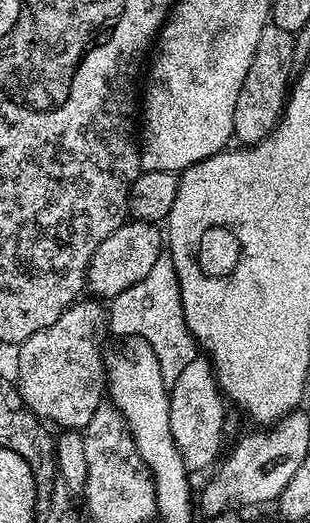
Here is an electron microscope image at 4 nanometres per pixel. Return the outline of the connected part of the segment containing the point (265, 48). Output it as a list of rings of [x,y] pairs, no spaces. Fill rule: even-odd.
[[[272,24],[265,27],[263,36],[259,40],[259,48],[255,48],[255,60],[251,60],[251,68],[247,68],[247,80],[243,80],[243,88],[239,88],[239,100],[235,100],[235,120],[233,121],[233,138],[242,147],[252,148],[261,142],[277,127],[277,123],[285,109],[287,91],[291,86],[289,72],[293,65],[294,35],[283,32],[283,28]]]

